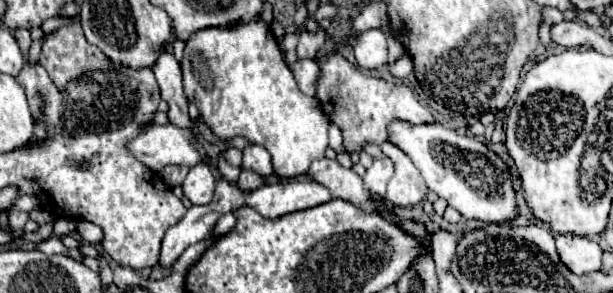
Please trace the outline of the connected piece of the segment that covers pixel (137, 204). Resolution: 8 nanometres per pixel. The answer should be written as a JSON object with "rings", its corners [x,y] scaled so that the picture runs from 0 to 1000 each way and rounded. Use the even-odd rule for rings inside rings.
{"rings":[[[39,225],[36,246],[26,259],[29,287],[39,294],[49,375],[55,403],[72,403],[78,430],[78,478],[72,491],[49,491],[36,512],[59,512],[46,539],[46,601],[49,601],[49,655],[72,676],[72,703],[82,730],[114,730],[108,744],[121,751],[144,751],[166,778],[170,819],[166,846],[199,908],[212,908],[219,922],[251,915],[261,881],[261,826],[271,785],[287,765],[303,710],[297,703],[294,676],[284,669],[277,642],[264,614],[254,608],[235,560],[219,546],[209,512],[206,485],[215,478],[251,396],[258,348],[261,348],[261,300],[254,294],[254,266],[245,232],[215,239],[196,232],[192,246],[176,253],[153,253],[147,273],[111,287],[108,314],[98,314],[75,239],[59,225]],[[62,321],[75,328],[75,375],[65,389],[65,341]]]}

